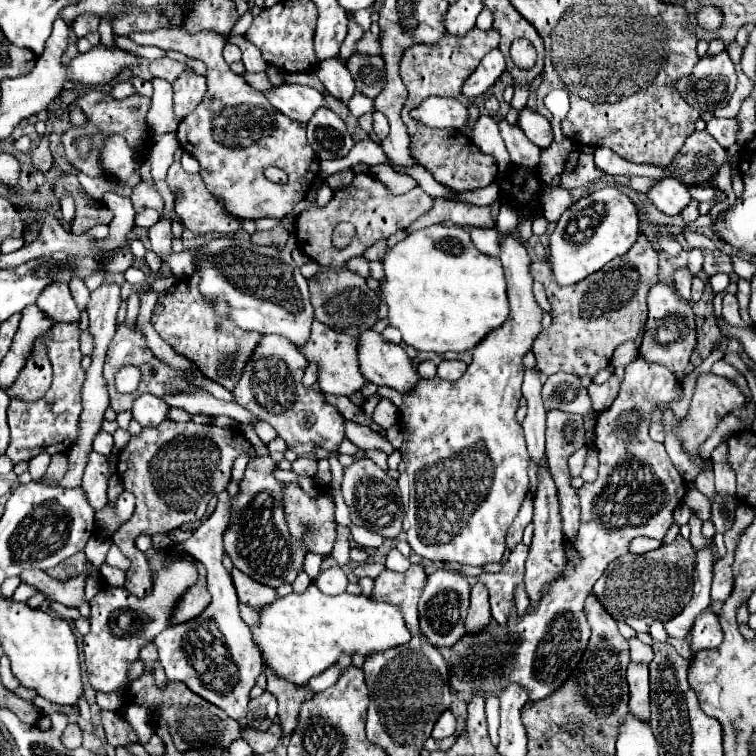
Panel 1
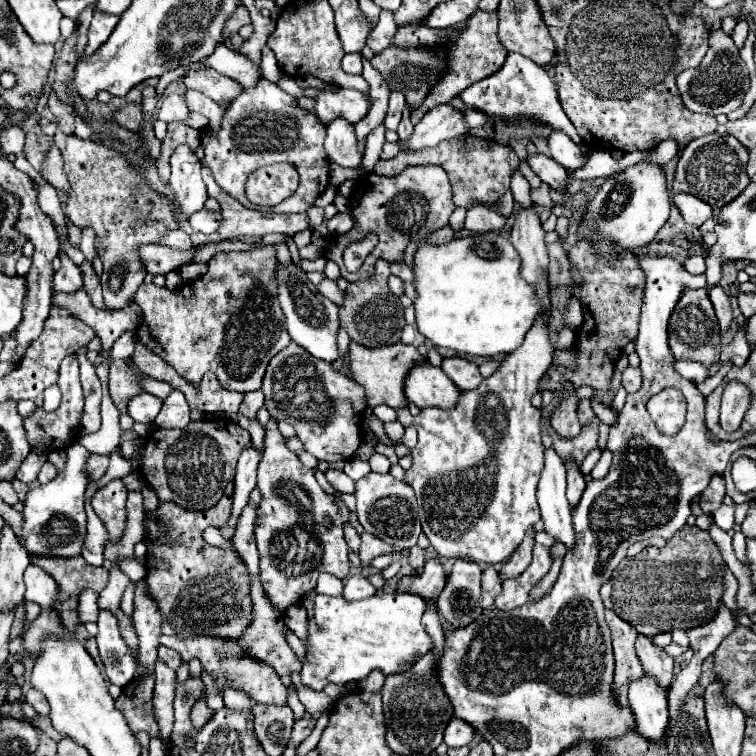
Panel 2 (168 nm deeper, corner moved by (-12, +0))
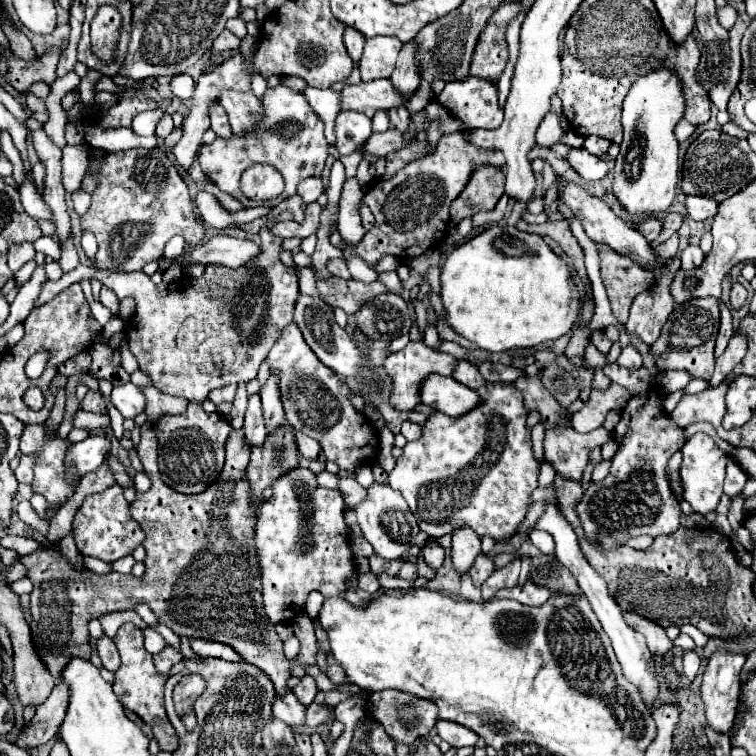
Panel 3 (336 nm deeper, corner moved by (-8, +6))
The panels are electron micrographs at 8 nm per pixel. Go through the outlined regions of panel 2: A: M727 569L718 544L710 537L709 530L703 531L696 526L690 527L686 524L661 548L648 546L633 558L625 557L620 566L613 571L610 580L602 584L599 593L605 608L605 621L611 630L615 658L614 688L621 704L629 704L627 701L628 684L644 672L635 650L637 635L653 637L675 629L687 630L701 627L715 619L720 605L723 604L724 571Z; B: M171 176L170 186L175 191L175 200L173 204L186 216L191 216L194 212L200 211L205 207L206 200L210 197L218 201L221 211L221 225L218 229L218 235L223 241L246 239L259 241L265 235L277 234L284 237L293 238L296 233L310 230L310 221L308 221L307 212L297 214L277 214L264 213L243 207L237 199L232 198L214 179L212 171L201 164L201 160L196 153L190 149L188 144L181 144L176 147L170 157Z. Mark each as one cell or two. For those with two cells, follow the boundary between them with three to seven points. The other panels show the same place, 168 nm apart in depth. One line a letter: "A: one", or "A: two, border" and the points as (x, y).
A: two, border (605, 610), (612, 610), (638, 633)
B: two, border (203, 166), (200, 169), (201, 179), (204, 183), (205, 191), (209, 195)

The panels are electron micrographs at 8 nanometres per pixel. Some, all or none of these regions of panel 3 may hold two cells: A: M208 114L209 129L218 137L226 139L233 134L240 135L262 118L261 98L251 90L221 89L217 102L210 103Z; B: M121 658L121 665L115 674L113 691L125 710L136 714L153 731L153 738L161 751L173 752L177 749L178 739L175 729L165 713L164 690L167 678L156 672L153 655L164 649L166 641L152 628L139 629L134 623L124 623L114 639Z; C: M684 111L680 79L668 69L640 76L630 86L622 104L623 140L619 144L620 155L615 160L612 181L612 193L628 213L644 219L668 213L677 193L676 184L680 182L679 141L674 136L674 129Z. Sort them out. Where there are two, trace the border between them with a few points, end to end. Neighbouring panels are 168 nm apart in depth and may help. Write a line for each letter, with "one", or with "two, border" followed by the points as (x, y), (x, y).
A: two, border (217, 101), (224, 109), (228, 124), (233, 133)
B: two, border (143, 630), (143, 646), (152, 655)
C: one

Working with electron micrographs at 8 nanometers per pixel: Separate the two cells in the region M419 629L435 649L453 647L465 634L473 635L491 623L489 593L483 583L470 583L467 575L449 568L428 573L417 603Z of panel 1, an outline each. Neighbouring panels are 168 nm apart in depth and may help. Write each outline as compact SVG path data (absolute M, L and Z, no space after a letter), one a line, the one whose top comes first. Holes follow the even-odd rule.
M438 568L433 573L428 573L420 600L417 603L419 629L424 638L435 649L453 647L465 635L465 620L469 608L472 583L467 580L467 575L449 568Z
M474 581L471 586L469 608L465 620L465 634L473 635L491 623L489 593L483 583Z

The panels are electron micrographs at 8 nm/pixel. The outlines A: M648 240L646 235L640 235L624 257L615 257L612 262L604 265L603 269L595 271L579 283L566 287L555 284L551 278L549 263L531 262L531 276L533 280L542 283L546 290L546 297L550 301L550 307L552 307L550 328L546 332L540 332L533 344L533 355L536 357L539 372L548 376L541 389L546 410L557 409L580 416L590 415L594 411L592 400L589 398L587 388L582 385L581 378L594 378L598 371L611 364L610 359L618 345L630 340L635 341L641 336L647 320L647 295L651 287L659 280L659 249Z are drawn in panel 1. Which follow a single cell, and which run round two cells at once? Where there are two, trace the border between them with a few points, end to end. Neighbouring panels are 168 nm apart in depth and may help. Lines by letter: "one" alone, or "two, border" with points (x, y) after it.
A: two, border (548, 376), (562, 371), (576, 374), (580, 378)

